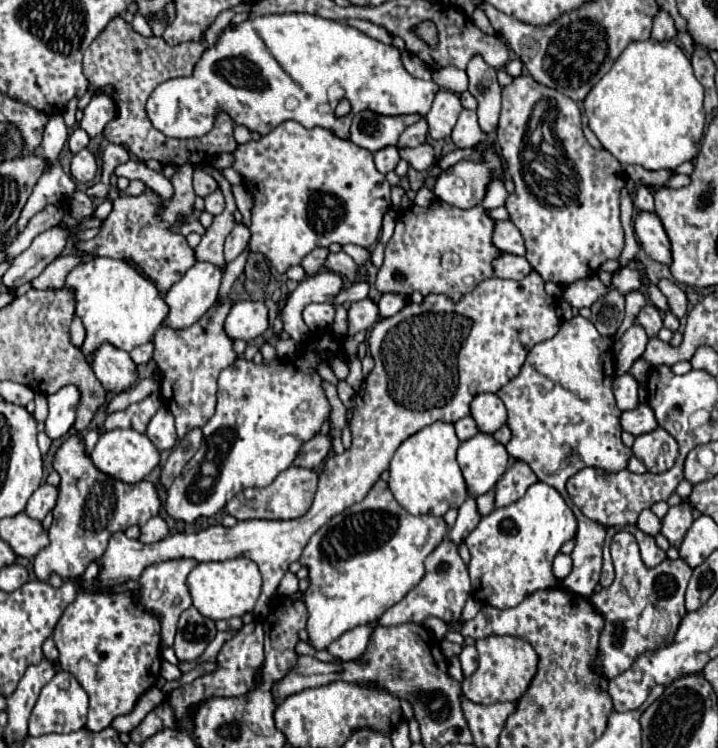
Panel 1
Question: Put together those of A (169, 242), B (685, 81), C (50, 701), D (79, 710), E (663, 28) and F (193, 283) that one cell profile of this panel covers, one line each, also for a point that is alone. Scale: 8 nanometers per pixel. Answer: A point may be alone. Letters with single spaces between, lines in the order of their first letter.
A
B
C D
E
F

